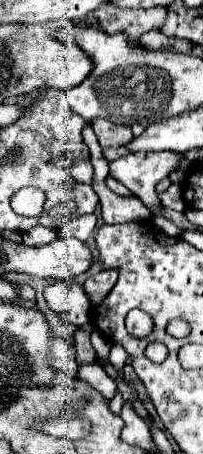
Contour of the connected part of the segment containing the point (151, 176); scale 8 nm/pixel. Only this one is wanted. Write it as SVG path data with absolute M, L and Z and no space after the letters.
M131 152L125 158L109 162L111 176L125 184L147 208L161 210L159 196L155 192L157 182L169 178L181 162L181 154L177 152Z

